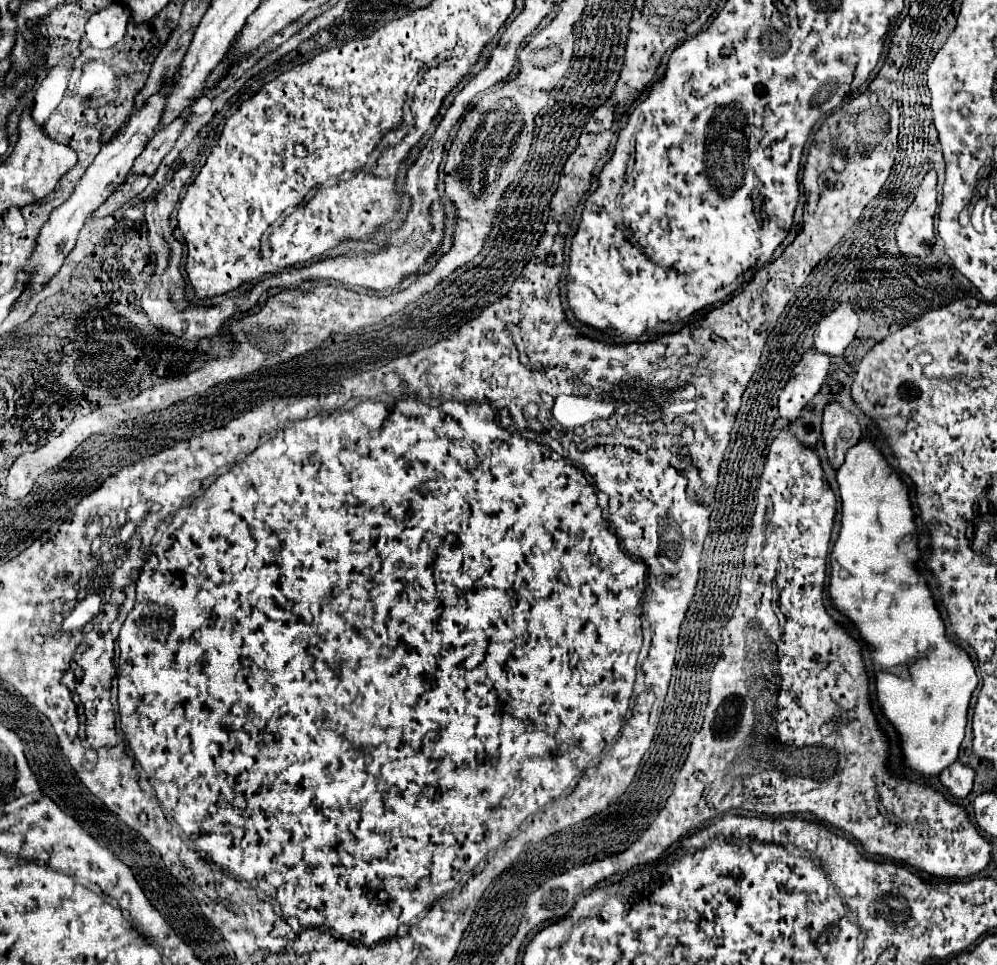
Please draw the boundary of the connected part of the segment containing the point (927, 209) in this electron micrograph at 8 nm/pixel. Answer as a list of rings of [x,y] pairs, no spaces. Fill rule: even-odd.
[[[931,169],[917,193],[913,205],[907,209],[905,217],[897,225],[897,245],[901,253],[913,253],[919,257],[925,257],[931,253],[931,247],[935,243],[935,231],[933,231],[933,215],[937,211],[937,173]]]

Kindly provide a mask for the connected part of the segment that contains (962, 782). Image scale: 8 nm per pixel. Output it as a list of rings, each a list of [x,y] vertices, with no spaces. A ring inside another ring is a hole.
[[[957,759],[953,765],[949,765],[949,769],[945,769],[945,773],[941,773],[939,781],[943,783],[943,787],[949,789],[949,793],[953,797],[963,799],[963,797],[969,795],[969,791],[973,787],[973,777],[975,777],[973,769],[967,767],[967,765],[963,765]]]

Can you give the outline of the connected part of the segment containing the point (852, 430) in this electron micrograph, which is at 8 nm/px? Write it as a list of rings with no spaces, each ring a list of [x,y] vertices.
[[[831,401],[823,413],[823,443],[829,463],[839,469],[845,451],[861,439],[861,425],[841,403]]]

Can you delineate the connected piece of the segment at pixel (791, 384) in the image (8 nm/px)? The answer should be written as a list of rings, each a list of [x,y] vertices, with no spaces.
[[[809,349],[803,353],[799,363],[793,367],[791,377],[785,389],[779,395],[779,413],[787,421],[795,421],[801,409],[819,393],[821,383],[825,381],[831,357],[825,353],[817,353],[817,349]]]

